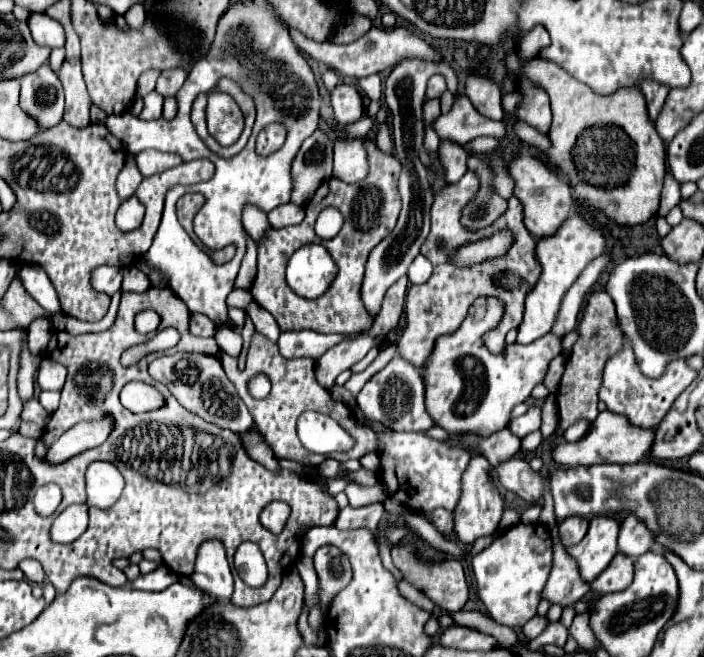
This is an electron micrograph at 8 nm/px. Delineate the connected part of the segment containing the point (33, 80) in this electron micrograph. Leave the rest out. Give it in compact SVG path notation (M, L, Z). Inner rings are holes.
M48 64L26 74L20 82L20 108L46 130L62 122L64 92L58 76Z

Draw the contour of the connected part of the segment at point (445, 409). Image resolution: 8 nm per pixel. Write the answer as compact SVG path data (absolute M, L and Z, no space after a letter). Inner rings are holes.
M478 298L470 310L468 316L464 318L462 326L448 336L440 336L434 344L434 350L430 352L428 360L422 366L422 380L426 386L426 410L432 416L432 420L436 424L440 424L446 432L450 434L476 434L476 436L490 436L502 428L508 426L510 422L510 412L516 404L526 402L532 388L536 384L542 382L546 368L550 364L550 360L554 356L560 354L560 342L562 338L554 336L554 334L546 334L540 340L532 342L530 346L520 346L520 344L512 344L506 346L504 352L500 354L490 354L488 348L482 342L482 334L492 330L492 326L496 326L496 322L502 318L502 306L500 300L496 298Z

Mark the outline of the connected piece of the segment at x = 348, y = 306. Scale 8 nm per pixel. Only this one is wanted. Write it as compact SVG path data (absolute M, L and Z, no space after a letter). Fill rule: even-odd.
M364 142L364 144L368 150L370 172L368 172L368 178L360 186L346 184L338 178L326 180L316 190L312 200L306 204L306 218L300 224L286 226L286 228L268 228L264 238L258 242L258 272L256 272L256 280L250 292L252 292L252 298L260 306L266 306L266 310L276 318L281 331L314 330L322 334L336 334L336 332L360 332L372 326L372 320L368 318L368 312L364 310L364 304L360 302L360 284L364 278L364 266L366 266L366 258L370 250L392 230L392 226L396 226L396 220L398 220L400 162L398 158L384 154L374 142ZM328 206L338 208L344 216L344 226L340 234L332 240L322 242L334 256L340 272L324 296L316 300L304 300L296 296L286 284L286 278L284 278L286 262L288 262L288 256L292 256L292 252L296 252L300 246L312 240L322 240L314 232L314 222L318 214Z

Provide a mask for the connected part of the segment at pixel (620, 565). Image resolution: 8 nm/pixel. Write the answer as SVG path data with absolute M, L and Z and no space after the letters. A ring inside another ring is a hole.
M616 554L616 558L612 558L604 574L600 574L600 578L596 578L590 584L590 590L600 596L620 592L632 584L632 574L634 574L632 558L622 558L622 554Z

